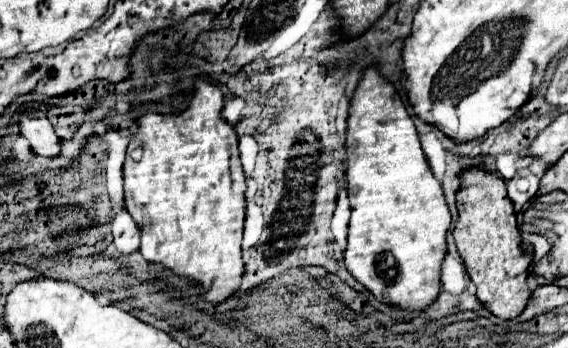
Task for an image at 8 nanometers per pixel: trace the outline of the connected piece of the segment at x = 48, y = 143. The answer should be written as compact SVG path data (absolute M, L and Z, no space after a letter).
M34 110L20 114L20 132L32 144L32 150L38 156L56 158L60 154L60 138L54 132L54 126L44 116L44 112Z

